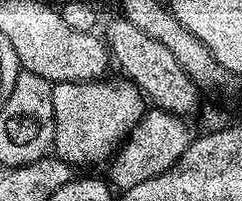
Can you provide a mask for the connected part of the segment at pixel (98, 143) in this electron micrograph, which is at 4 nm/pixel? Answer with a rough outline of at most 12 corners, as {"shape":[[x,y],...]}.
{"shape":[[123,78],[53,87],[53,152],[106,165],[143,117]]}

